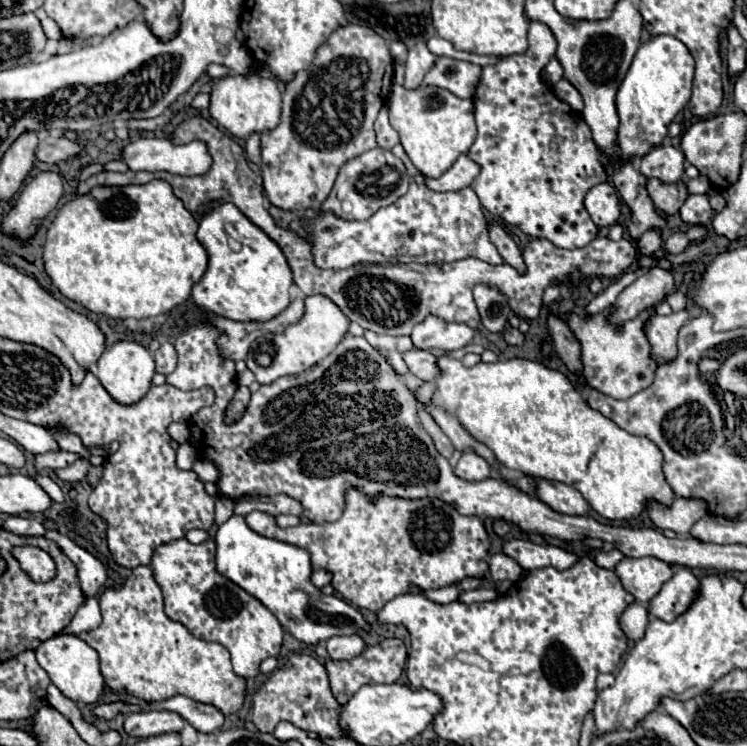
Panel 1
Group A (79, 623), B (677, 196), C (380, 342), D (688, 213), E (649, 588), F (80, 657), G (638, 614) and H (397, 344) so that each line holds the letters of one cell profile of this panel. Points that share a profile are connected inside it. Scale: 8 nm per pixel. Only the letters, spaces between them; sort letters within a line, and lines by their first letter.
A
B
C H
D
E
F
G

